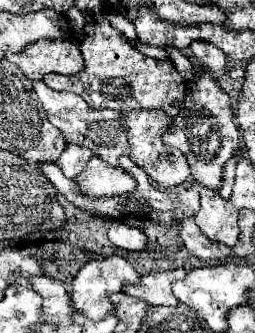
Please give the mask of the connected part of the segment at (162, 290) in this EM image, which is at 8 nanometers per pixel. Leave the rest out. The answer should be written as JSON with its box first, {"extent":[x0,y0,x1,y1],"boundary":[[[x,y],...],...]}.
{"extent":[123,268,187,306],"boundary":[[[183,268],[169,270],[169,272],[155,272],[141,278],[139,284],[127,284],[123,286],[123,292],[129,296],[135,296],[151,306],[175,306],[179,300],[171,292],[171,284],[175,280],[181,280],[187,272]]]}

